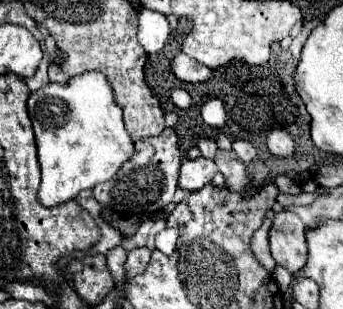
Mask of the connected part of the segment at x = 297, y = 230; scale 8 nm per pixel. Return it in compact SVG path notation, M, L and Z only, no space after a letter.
M279 211L275 213L271 231L269 231L269 245L271 255L277 265L285 267L291 273L297 273L307 263L307 227L293 211Z

